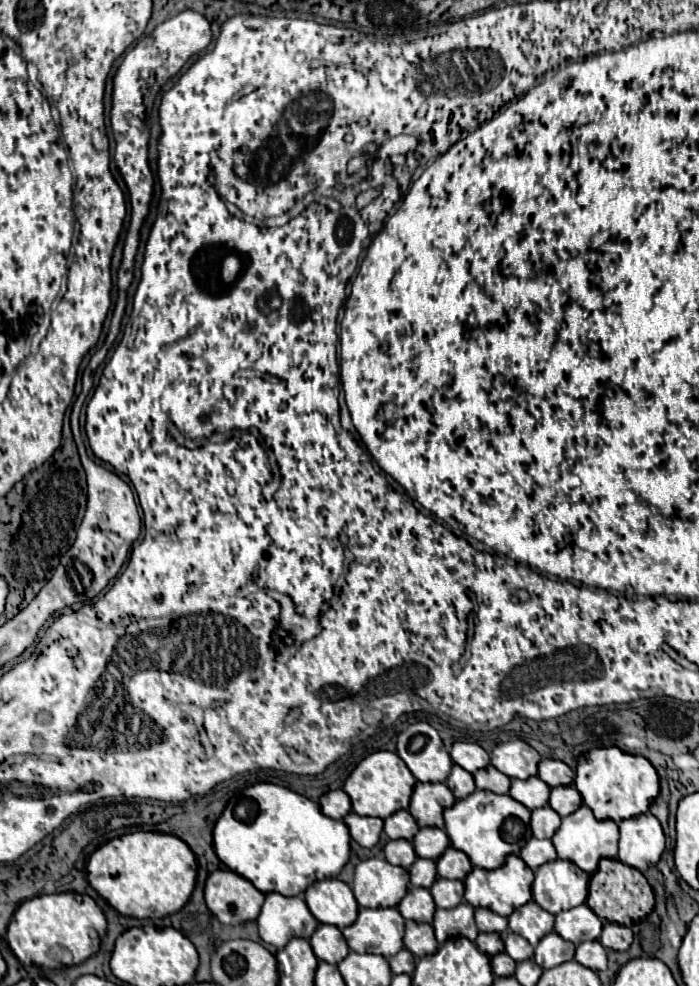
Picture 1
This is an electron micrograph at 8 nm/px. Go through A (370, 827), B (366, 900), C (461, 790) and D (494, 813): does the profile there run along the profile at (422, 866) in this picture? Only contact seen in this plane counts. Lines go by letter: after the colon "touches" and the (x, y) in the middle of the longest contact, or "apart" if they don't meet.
A: apart
B: touches (409, 877)
C: apart
D: apart

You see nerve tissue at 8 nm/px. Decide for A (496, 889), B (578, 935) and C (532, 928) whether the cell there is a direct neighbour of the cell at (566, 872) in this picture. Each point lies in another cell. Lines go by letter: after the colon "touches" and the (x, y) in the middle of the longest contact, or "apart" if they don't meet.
A: touches (531, 885)
B: touches (570, 909)
C: touches (543, 907)

